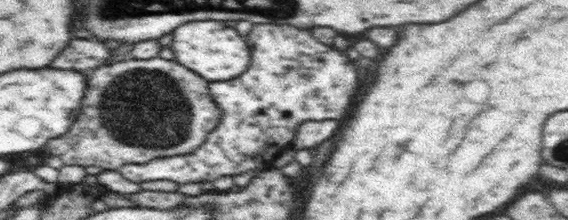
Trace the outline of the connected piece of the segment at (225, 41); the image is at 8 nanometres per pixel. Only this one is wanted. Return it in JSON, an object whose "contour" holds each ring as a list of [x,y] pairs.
{"contour":[[[193,21],[181,25],[172,32],[173,42],[169,48],[173,51],[173,61],[203,77],[208,83],[236,80],[247,71],[252,56],[248,43],[233,29],[232,24],[217,21]]]}

